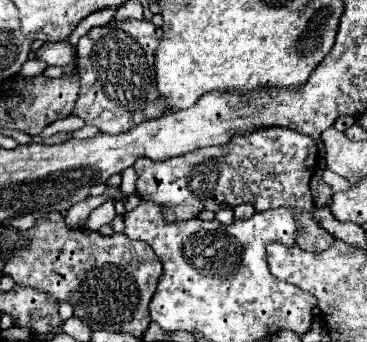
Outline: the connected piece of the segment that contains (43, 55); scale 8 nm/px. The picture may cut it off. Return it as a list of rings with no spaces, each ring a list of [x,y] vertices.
[[[60,41],[60,43],[44,43],[38,51],[36,51],[36,59],[44,61],[46,65],[68,65],[74,63],[74,51],[70,47],[68,41]]]

